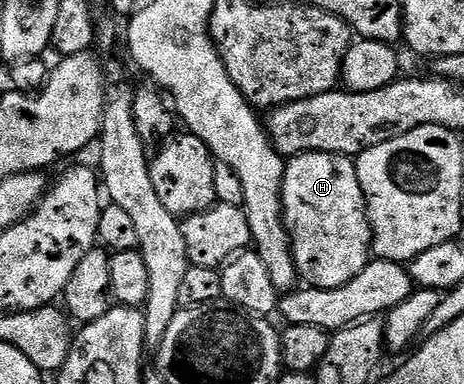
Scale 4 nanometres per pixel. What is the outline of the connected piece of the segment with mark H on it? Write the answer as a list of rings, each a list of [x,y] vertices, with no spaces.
[[[301,153],[298,157],[291,157],[286,161],[286,174],[282,180],[282,211],[286,229],[290,232],[290,252],[294,254],[294,262],[298,268],[298,276],[307,286],[315,289],[331,289],[340,287],[369,265],[372,260],[372,234],[370,232],[370,219],[366,212],[366,196],[358,182],[358,167],[351,158],[341,157],[335,153]]]

